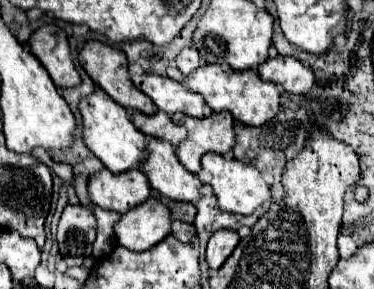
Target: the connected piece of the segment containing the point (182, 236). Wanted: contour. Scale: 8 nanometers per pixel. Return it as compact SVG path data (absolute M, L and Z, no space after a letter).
M178 220L171 223L171 234L179 241L189 242L196 234L196 228L193 224L187 224Z

